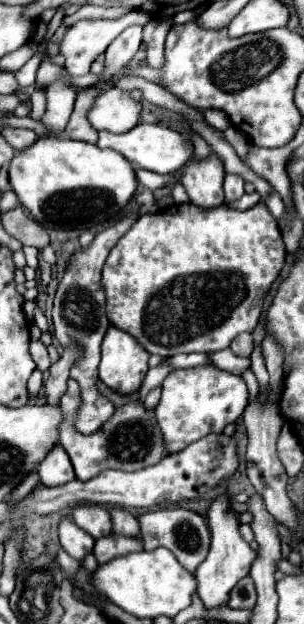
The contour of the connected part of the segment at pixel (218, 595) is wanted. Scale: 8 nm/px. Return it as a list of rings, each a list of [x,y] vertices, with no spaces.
[[[217,496],[211,502],[211,506],[207,508],[207,524],[211,530],[211,550],[209,550],[209,556],[197,568],[197,582],[199,582],[197,592],[199,592],[199,598],[203,600],[205,608],[217,608],[221,604],[227,604],[227,596],[229,596],[231,588],[243,576],[249,574],[251,564],[257,554],[239,534],[239,520],[237,520],[231,500],[227,496]]]

